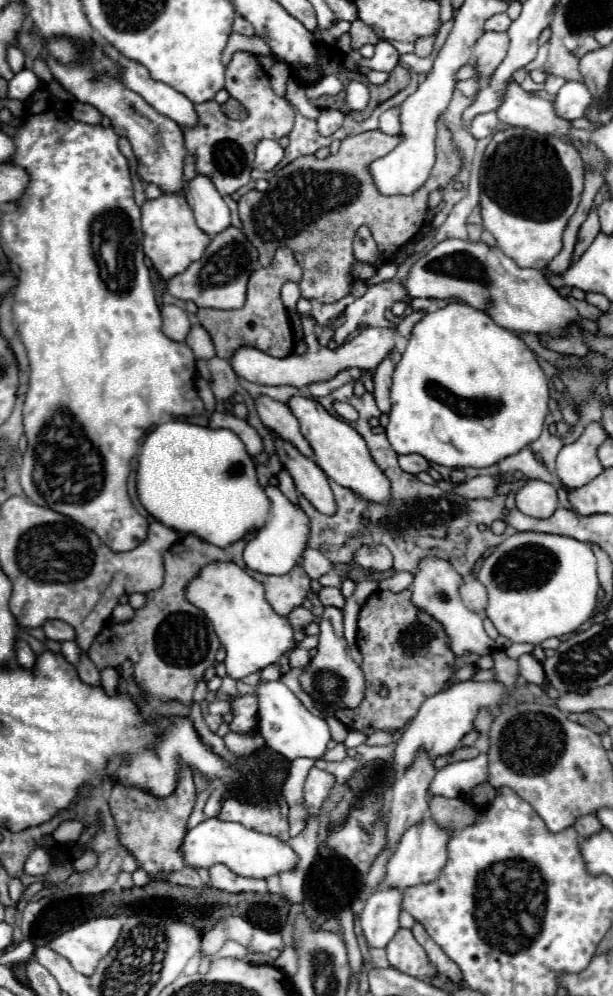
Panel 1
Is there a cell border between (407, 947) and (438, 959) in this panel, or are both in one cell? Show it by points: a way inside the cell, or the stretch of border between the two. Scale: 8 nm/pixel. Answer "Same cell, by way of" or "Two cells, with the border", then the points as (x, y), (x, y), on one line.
Two cells, with the border (411, 929), (413, 936), (416, 938), (416, 941), (424, 948), (425, 956), (427, 956), (429, 964), (432, 964), (433, 968), (435, 968), (436, 973)

